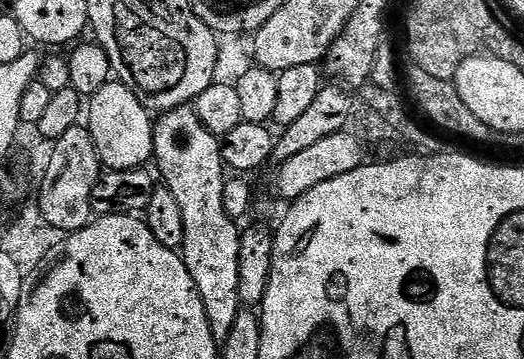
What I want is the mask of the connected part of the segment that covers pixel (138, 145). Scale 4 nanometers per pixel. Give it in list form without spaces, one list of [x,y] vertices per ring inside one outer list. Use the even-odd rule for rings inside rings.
[[[108,83],[91,96],[85,111],[85,121],[86,117],[90,135],[88,138],[102,168],[109,171],[136,171],[144,168],[145,162],[152,160],[152,120],[141,103],[121,84]]]

